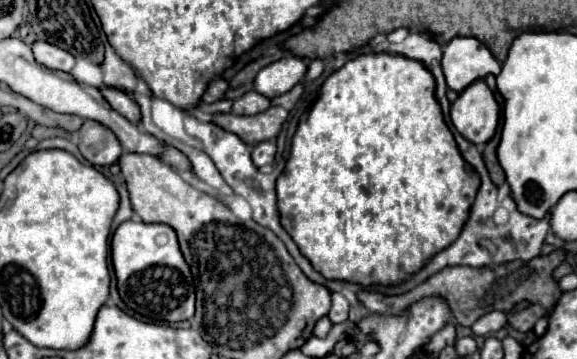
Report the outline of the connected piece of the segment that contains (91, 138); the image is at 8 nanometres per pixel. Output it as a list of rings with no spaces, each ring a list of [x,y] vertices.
[[[85,120],[77,132],[77,146],[83,158],[97,166],[109,166],[119,160],[123,154],[121,142],[117,136],[103,124],[95,120]]]

